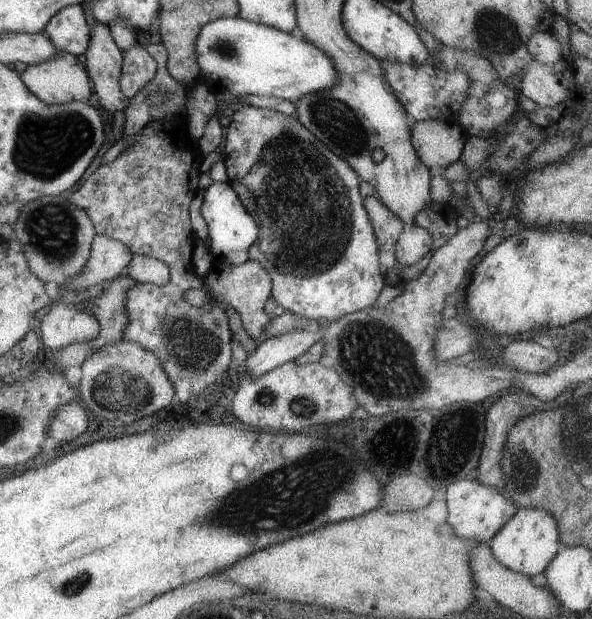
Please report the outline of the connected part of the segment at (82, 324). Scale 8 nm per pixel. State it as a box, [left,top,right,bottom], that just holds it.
[37,303,99,352]

